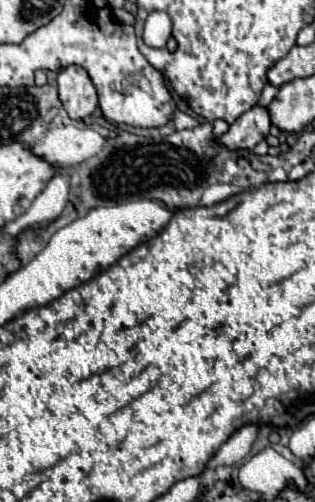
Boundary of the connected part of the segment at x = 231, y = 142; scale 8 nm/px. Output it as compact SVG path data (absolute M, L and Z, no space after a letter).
M253 106L249 112L237 118L237 122L231 124L229 132L219 138L219 142L231 150L251 150L255 144L259 144L271 130L271 116L265 106Z

